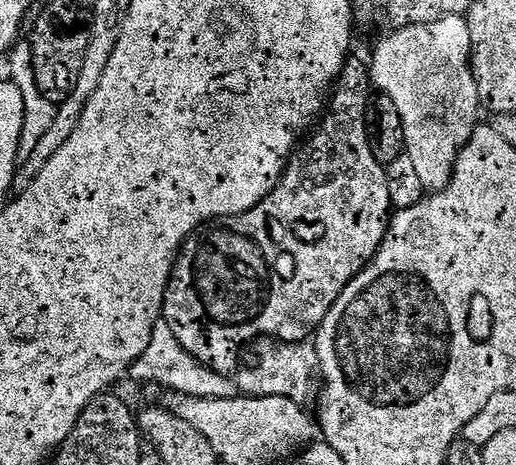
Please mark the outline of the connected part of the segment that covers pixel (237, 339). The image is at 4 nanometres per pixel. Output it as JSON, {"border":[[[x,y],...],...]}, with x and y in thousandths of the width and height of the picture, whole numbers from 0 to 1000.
{"border":[[[688,120],[674,123],[647,194],[657,202],[653,215],[659,226],[655,247],[643,252],[634,262],[634,271],[626,271],[626,288],[618,288],[618,297],[610,297],[610,305],[603,305],[603,314],[595,314],[595,323],[587,323],[587,331],[579,331],[579,340],[572,340],[572,357],[556,374],[554,391],[548,391],[548,400],[541,402],[539,415],[531,424],[521,419],[512,434],[502,434],[483,456],[455,460],[448,469],[419,473],[388,486],[376,503],[362,510],[362,518],[355,523],[355,533],[347,542],[347,553],[339,559],[339,574],[331,587],[316,647],[314,690],[318,695],[324,690],[333,723],[347,733],[345,751],[353,759],[370,761],[390,785],[401,787],[424,804],[448,809],[465,794],[463,759],[469,757],[471,742],[486,727],[525,727],[517,731],[539,731],[543,738],[597,733],[616,712],[618,701],[630,688],[630,680],[645,662],[645,654],[657,643],[667,619],[727,553],[727,544],[734,540],[734,527],[742,520],[742,510],[750,503],[750,488],[758,484],[762,437],[750,394],[750,366],[723,335],[711,290],[711,245],[705,230],[717,222],[723,209],[713,135],[705,127],[702,133]]]}

